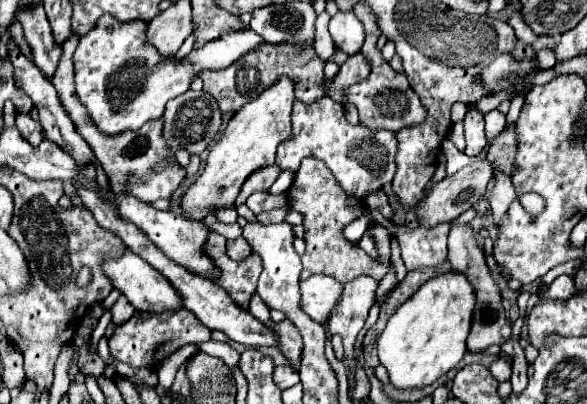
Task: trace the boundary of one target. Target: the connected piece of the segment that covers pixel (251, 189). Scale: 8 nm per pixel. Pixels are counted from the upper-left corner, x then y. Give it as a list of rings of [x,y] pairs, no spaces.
[[[271,166],[265,167],[262,171],[258,171],[256,175],[252,175],[252,177],[244,183],[244,187],[242,187],[242,191],[240,191],[238,199],[236,199],[236,205],[246,203],[246,199],[250,197],[250,193],[254,193],[256,191],[267,191],[267,187],[270,187],[270,185],[272,185],[272,181],[274,181],[274,179],[270,178]]]

